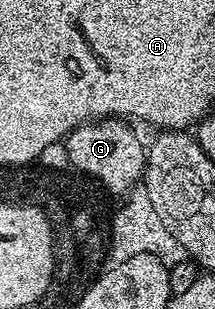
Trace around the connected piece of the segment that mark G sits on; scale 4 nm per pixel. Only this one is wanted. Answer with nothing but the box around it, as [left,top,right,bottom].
[62,118,146,194]

